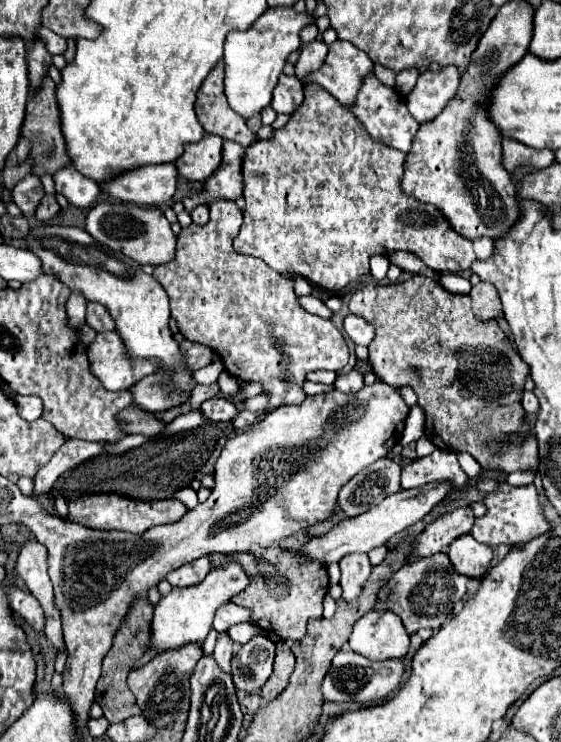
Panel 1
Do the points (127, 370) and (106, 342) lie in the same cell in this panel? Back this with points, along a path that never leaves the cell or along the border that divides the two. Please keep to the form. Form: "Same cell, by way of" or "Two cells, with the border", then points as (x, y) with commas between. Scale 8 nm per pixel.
Same cell, by way of (108, 362)

